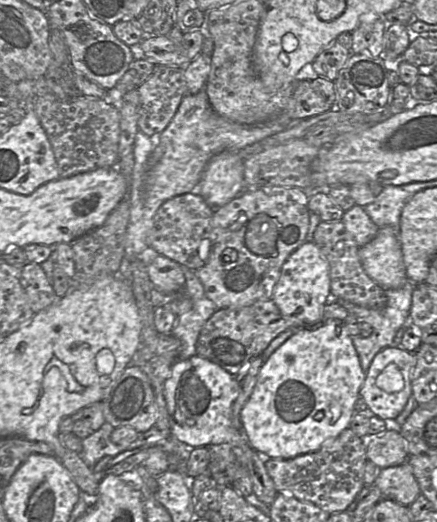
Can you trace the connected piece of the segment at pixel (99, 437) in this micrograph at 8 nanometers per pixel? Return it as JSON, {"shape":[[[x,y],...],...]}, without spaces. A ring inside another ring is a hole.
{"shape":[[[107,421],[92,434],[82,439],[82,452],[79,454],[89,468],[94,468],[98,461],[105,456],[117,456],[128,450],[111,441],[110,435],[114,427]]]}

